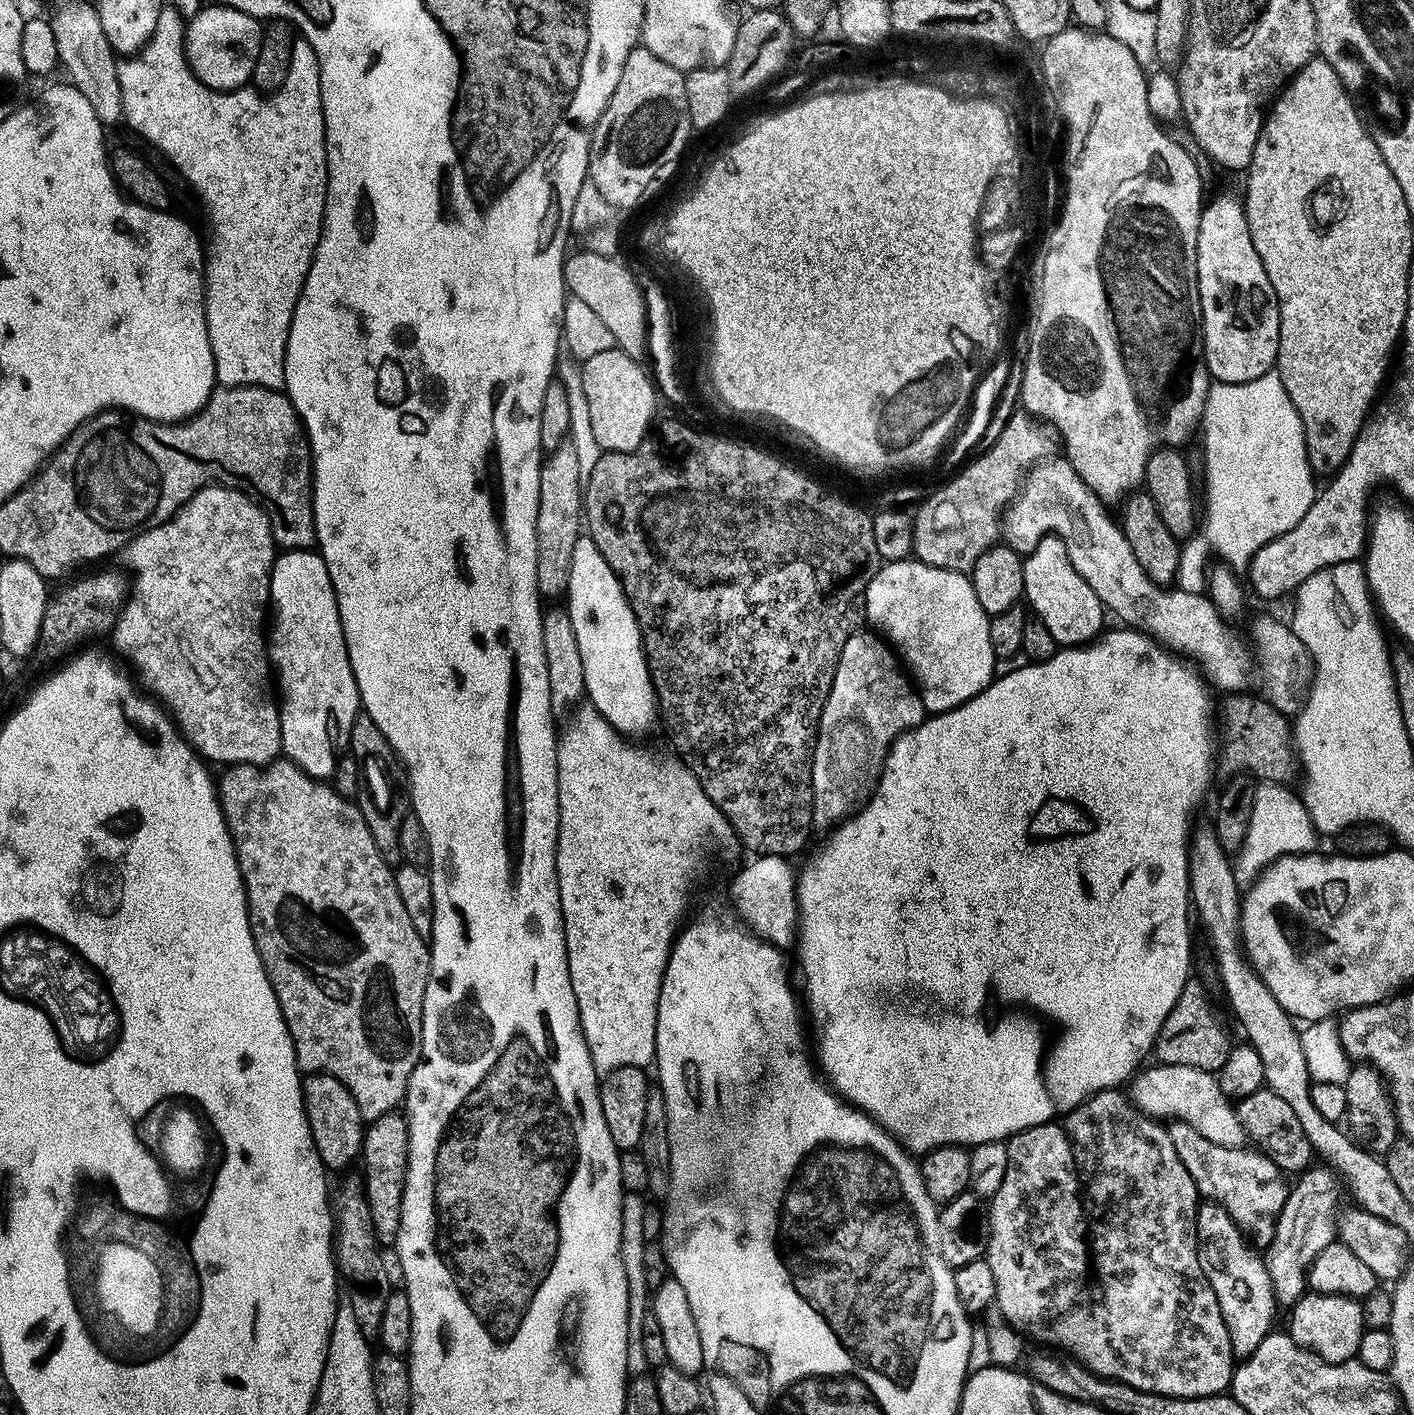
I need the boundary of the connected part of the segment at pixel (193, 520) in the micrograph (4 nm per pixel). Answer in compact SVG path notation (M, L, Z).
M222 484L200 487L169 520L157 525L156 528L148 528L133 535L122 552L122 556L128 559L128 568L133 572L133 576L131 574L130 591L127 593L127 599L124 601L110 635L110 641L116 647L115 655L117 657L125 656L132 663L131 671L134 673L139 687L163 705L168 715L175 720L180 735L196 749L197 753L205 761L217 760L220 766L233 764L263 766L277 759L282 752L280 747L280 704L277 693L274 691L274 672L270 667L266 647L266 613L270 608L268 587L272 577L272 564L276 561L277 555L278 545L272 536L272 521L269 520L267 512L247 491L236 486Z

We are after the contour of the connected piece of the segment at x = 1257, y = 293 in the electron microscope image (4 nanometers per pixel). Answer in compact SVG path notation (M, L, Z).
M1220 196L1213 204L1208 202L1203 205L1198 226L1198 246L1196 247L1196 289L1200 295L1200 330L1204 343L1204 364L1208 367L1209 377L1213 381L1220 381L1224 384L1240 384L1271 373L1276 366L1278 334L1280 333L1278 298L1274 294L1274 286L1270 282L1270 278L1266 278L1266 266L1262 266L1262 258L1258 258L1258 250L1254 250L1254 242L1250 238L1250 230L1244 217L1244 205L1237 197L1235 200L1232 196Z

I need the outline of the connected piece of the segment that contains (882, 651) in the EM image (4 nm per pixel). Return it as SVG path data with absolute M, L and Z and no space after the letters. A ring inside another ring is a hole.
M868 632L845 637L827 700L824 709L820 711L814 733L812 814L819 823L821 820L827 826L849 819L871 797L883 769L884 759L888 756L888 749L903 732L917 728L926 718L919 691L906 676L902 676L895 653L881 637L878 639L874 636L875 633Z

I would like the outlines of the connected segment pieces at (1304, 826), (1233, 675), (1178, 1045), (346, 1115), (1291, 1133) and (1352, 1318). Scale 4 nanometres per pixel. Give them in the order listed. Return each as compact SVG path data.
M1260 782L1255 787L1249 828L1246 830L1245 840L1234 856L1234 871L1237 881L1240 882L1255 880L1269 864L1275 864L1283 856L1311 853L1318 839L1316 827L1312 824L1303 799L1288 789L1291 787L1280 782Z
M1045 458L1040 461L1039 464L1033 464L1030 471L1027 473L1026 479L1023 481L1022 487L1019 492L1016 493L1016 499L1012 501L1004 510L1002 517L1002 540L1003 543L1007 544L1008 547L1013 548L1016 552L1021 554L1031 554L1034 549L1038 546L1038 542L1042 542L1044 536L1057 536L1058 539L1064 543L1066 548L1066 554L1068 555L1068 561L1074 566L1074 570L1078 570L1078 574L1082 574L1082 578L1086 578L1086 582L1090 586L1090 590L1094 590L1094 594L1098 594L1098 598L1104 603L1105 609L1109 613L1112 612L1120 620L1125 620L1127 627L1132 630L1139 630L1152 637L1153 640L1159 642L1163 647L1171 650L1173 653L1179 654L1181 657L1187 658L1189 661L1197 660L1200 663L1199 671L1203 674L1205 681L1211 686L1215 686L1228 694L1236 694L1243 691L1243 688L1252 672L1252 660L1249 652L1242 646L1237 636L1232 632L1231 626L1223 616L1220 615L1219 611L1213 605L1207 595L1201 594L1199 596L1196 592L1183 592L1182 589L1173 587L1169 590L1167 587L1156 584L1146 574L1146 570L1142 570L1142 566L1138 566L1138 558L1134 558L1134 550L1130 550L1130 542L1126 542L1124 537L1124 531L1120 528L1119 523L1107 512L1105 503L1098 499L1098 497L1089 490L1082 478L1078 478L1078 474L1074 470L1074 466L1070 466L1070 462L1067 458L1059 458L1060 460L1052 460L1053 458Z
M1189 980L1184 984L1153 1044L1152 1054L1159 1063L1196 1067L1214 1074L1227 1062L1232 1041L1216 1018L1205 989L1207 987L1198 980Z
M313 1072L303 1077L304 1109L310 1126L310 1134L314 1138L314 1146L320 1155L325 1169L348 1168L357 1163L364 1146L364 1129L366 1121L358 1110L358 1102L354 1102L352 1092L325 1072Z
M1267 1086L1249 1096L1239 1097L1235 1112L1251 1143L1264 1155L1269 1156L1285 1173L1299 1174L1313 1163L1312 1143L1310 1138L1306 1138L1306 1130L1302 1130L1302 1122L1298 1122L1294 1109Z
M1309 1291L1300 1301L1292 1305L1286 1331L1299 1348L1315 1352L1319 1360L1328 1364L1341 1364L1357 1359L1360 1350L1362 1328L1356 1325L1356 1315L1360 1308L1350 1296L1327 1296L1325 1292Z

